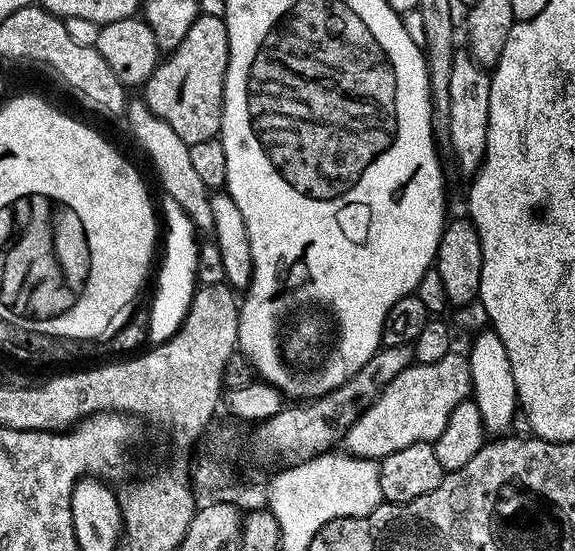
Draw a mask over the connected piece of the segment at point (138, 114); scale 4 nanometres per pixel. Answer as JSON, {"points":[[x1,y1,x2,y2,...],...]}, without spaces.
{"points":[[130,100,127,105,127,118,129,117,129,129,133,132,133,137,139,144,145,148,147,156,153,160,153,165,157,168,157,177,161,180,164,195,170,196,179,203,183,211,190,217,190,221,197,231,212,230,213,220,211,219,211,193,205,190,205,181,201,178,201,173,197,170,197,165,193,162,190,146,183,143,183,139,179,139,179,135,175,135,175,131,171,131,171,127,163,119,159,119,153,112,145,106,144,100]]}

